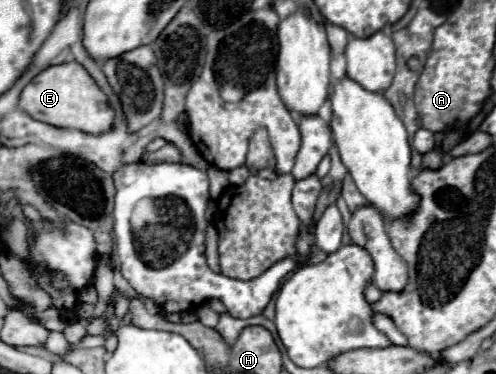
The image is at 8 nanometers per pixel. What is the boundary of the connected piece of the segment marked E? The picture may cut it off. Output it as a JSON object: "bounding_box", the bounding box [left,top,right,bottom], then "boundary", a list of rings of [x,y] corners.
{"bounding_box":[18,62,114,134],"boundary":[[[78,62],[48,66],[22,90],[18,106],[34,120],[54,124],[60,128],[76,128],[90,134],[110,130],[114,112],[106,102],[106,94],[94,84],[88,72]]]}

